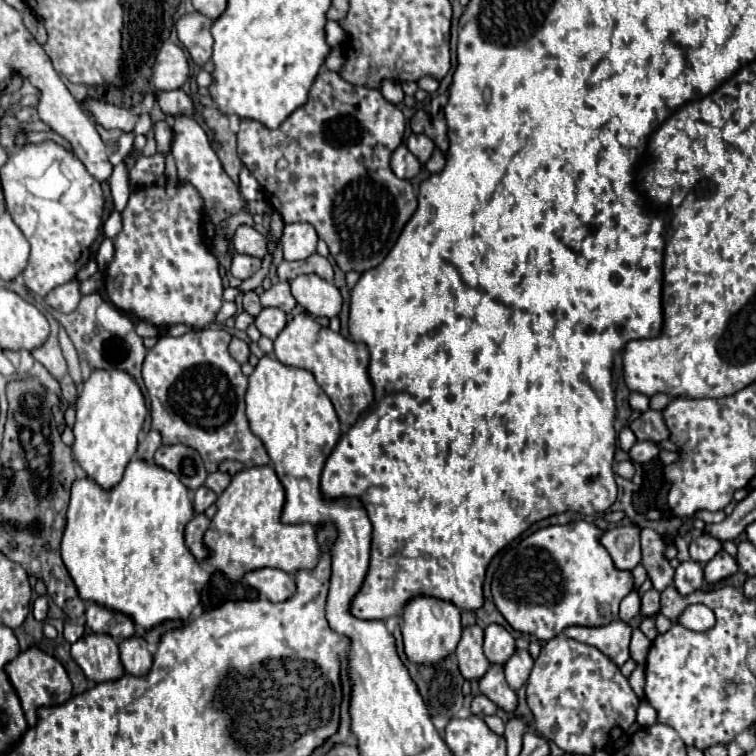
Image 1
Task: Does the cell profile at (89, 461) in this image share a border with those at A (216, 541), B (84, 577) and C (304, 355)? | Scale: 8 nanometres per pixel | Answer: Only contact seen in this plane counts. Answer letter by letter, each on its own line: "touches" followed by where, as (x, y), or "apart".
A: apart
B: touches (113, 486)
C: apart

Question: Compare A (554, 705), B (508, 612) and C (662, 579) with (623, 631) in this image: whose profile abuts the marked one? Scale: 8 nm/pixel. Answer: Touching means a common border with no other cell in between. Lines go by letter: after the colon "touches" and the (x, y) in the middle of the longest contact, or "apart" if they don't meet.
A: touches (592, 646)
B: touches (589, 626)
C: apart

